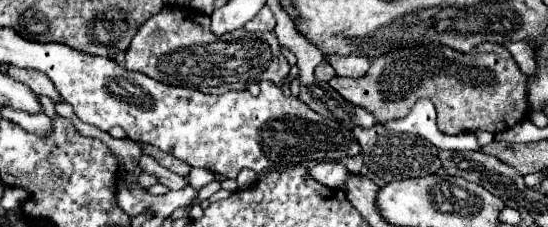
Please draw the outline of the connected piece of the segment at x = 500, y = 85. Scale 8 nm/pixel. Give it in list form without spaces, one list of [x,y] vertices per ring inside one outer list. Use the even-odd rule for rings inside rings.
[[[486,43],[486,49],[472,49],[470,53],[460,53],[452,47],[446,45],[414,45],[414,47],[404,47],[404,49],[394,49],[390,53],[384,53],[376,57],[364,77],[358,79],[348,79],[348,77],[332,77],[330,85],[352,105],[362,107],[370,111],[376,119],[376,123],[386,123],[392,119],[402,119],[408,115],[412,109],[412,99],[426,97],[434,103],[438,111],[438,129],[446,135],[458,135],[464,131],[492,131],[500,133],[516,123],[524,121],[530,103],[528,103],[528,77],[520,71],[518,63],[510,55],[510,51],[502,45],[496,43]]]

